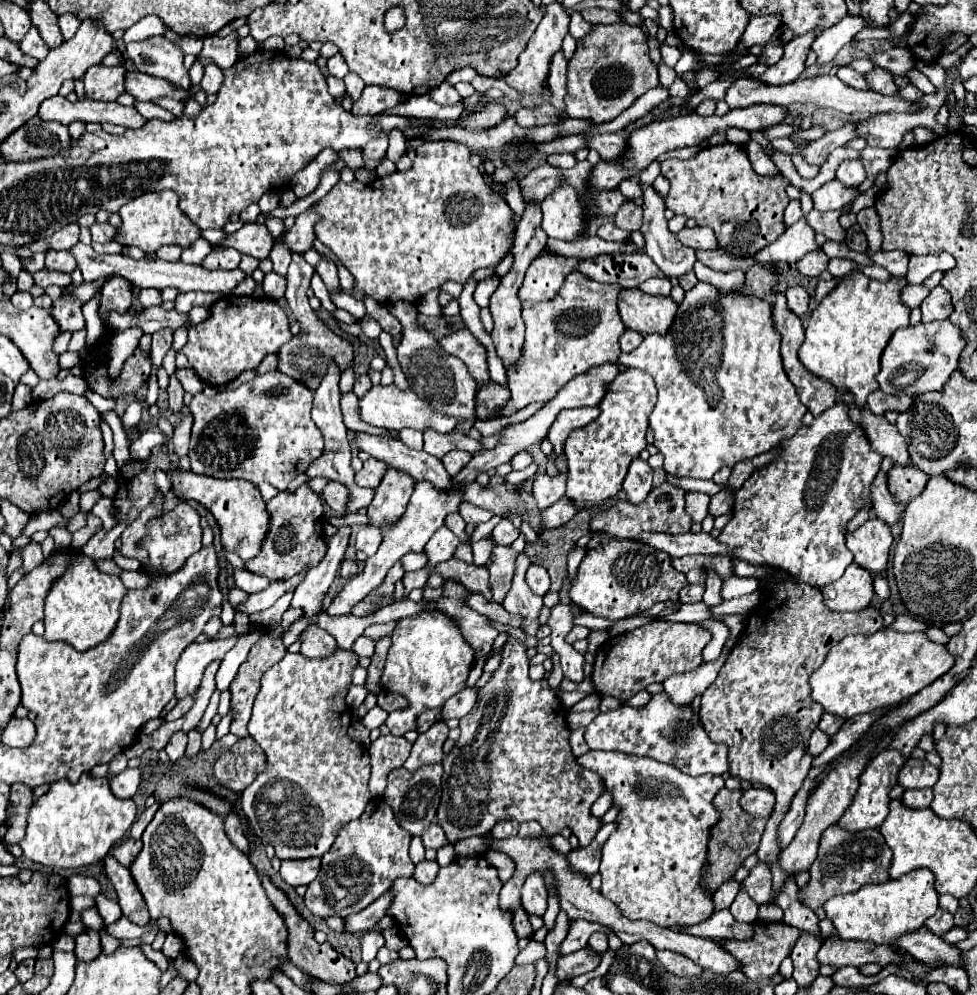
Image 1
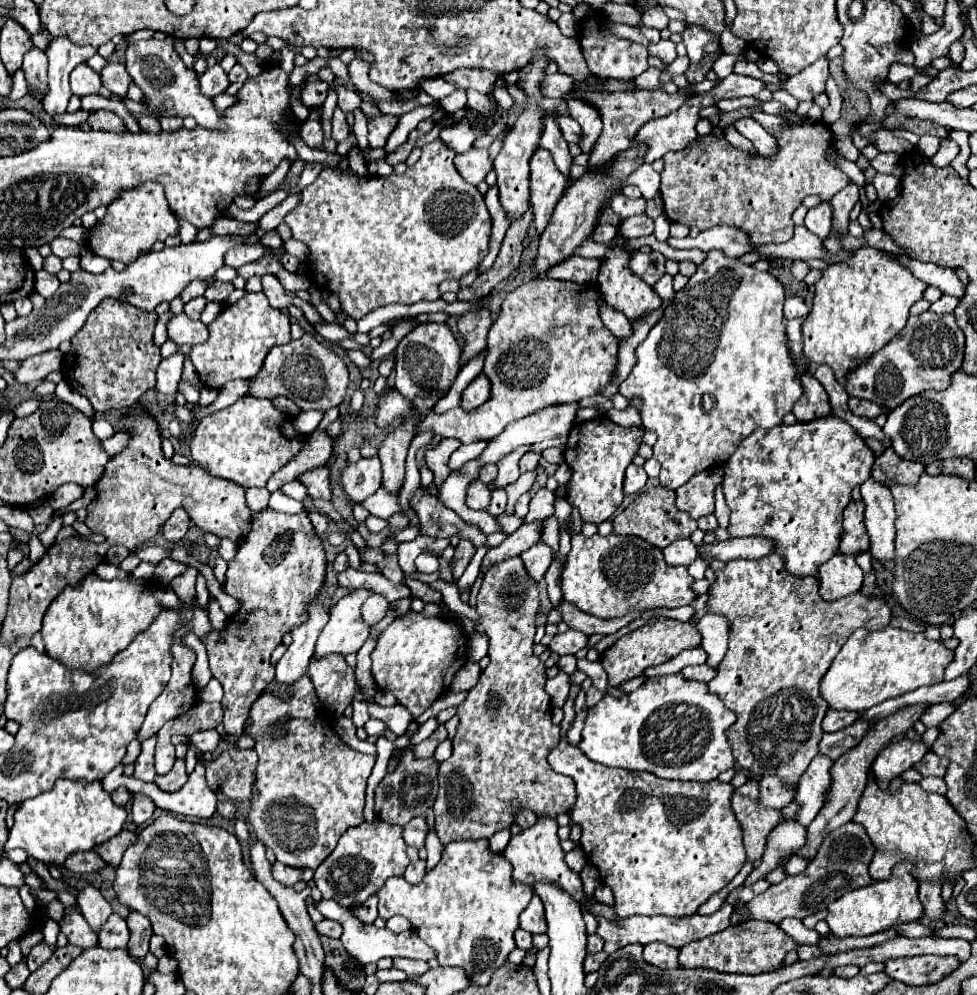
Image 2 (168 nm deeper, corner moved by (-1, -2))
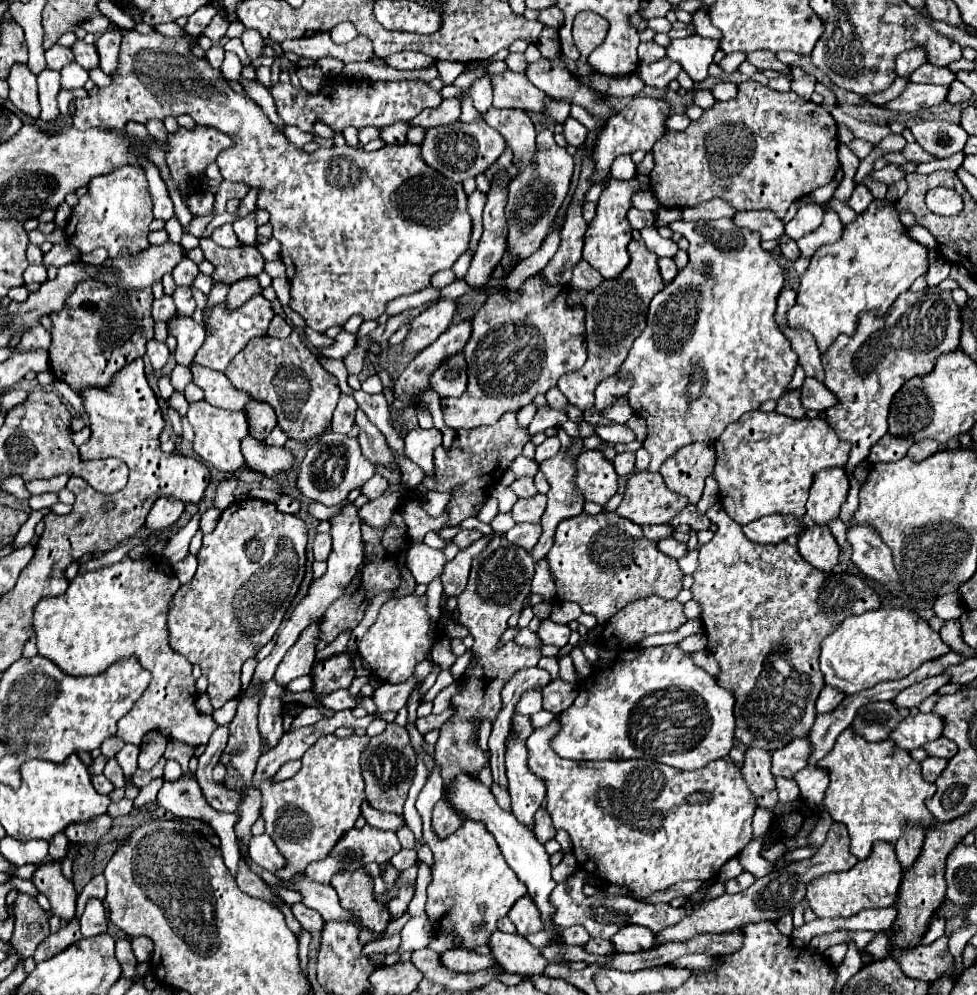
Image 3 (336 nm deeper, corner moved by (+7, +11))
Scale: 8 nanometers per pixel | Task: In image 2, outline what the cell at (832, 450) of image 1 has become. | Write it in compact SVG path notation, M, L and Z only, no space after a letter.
M834 415L790 427L756 429L724 465L722 491L732 511L730 537L770 537L782 549L790 573L818 575L818 567L838 553L842 509L850 503L852 489L870 477L872 463L872 449Z

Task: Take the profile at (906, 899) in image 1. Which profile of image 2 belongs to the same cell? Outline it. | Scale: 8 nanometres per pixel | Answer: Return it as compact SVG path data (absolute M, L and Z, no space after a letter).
M900 861L892 869L890 879L872 881L866 887L854 889L850 893L844 893L836 901L828 905L828 917L826 923L830 927L830 933L834 937L858 937L858 935L872 935L878 931L886 931L898 923L910 923L916 921L924 907L918 899L918 883L912 875L912 865L908 861Z

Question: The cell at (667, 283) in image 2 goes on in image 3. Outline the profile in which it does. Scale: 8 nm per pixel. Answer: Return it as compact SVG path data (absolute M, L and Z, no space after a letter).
M660 258L660 260L658 260L658 266L660 266L660 274L662 274L662 278L664 278L664 284L670 284L670 280L672 280L672 278L676 276L676 272L678 272L674 260L672 260L672 258Z

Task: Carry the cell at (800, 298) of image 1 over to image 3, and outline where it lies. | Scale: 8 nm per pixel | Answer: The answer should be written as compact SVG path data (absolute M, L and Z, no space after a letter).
M784 288L778 296L778 308L776 308L776 316L778 320L784 320L786 318L786 312L794 306L796 302L796 292L792 288Z

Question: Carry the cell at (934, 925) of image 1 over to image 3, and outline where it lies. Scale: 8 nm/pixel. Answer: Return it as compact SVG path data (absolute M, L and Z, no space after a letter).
M910 828L910 832L906 832L906 836L894 844L898 862L902 864L904 872L908 872L914 866L914 862L918 860L916 856L920 856L922 844L924 844L924 834L914 832L914 828Z

